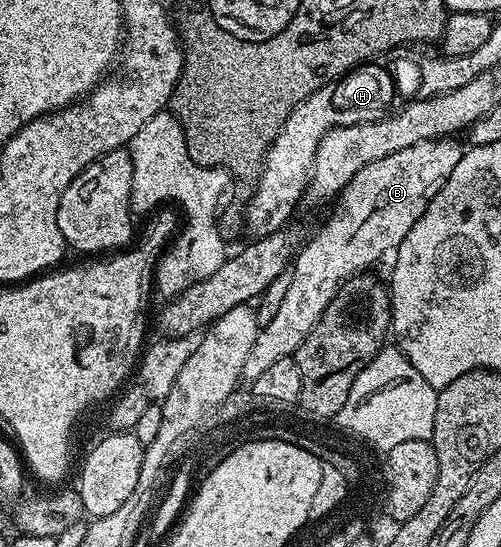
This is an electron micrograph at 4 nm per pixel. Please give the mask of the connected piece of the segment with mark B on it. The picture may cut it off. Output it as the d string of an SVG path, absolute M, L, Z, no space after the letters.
M454 137L434 138L421 144L413 144L413 148L401 148L401 152L393 152L393 156L385 156L381 160L373 160L373 164L365 164L357 176L347 181L343 193L338 195L339 211L312 236L300 245L290 267L293 272L293 284L289 284L285 301L269 324L261 327L253 349L249 352L249 360L245 360L242 381L254 384L261 372L266 372L277 360L285 360L299 351L299 346L313 332L317 320L329 308L333 296L348 278L354 278L371 268L382 254L390 255L398 250L401 240L409 236L409 228L421 220L421 212L429 208L429 200L441 192L445 180L449 180L449 172L457 168L457 160L461 160L464 147L455 143Z

